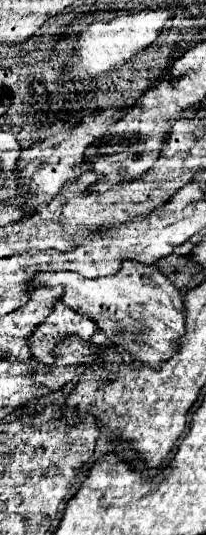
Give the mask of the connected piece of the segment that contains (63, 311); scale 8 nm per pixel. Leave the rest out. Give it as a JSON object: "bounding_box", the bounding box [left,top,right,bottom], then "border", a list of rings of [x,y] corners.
{"bounding_box":[29,303,97,347],"border":[[[63,303],[55,305],[51,315],[37,325],[37,329],[29,335],[29,347],[31,347],[31,337],[37,333],[37,337],[47,339],[47,337],[69,337],[69,335],[77,335],[83,341],[89,341],[91,335],[97,331],[97,323],[85,315],[85,313],[77,313],[71,311],[69,307],[65,307]]]}

